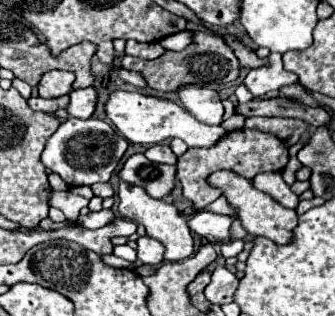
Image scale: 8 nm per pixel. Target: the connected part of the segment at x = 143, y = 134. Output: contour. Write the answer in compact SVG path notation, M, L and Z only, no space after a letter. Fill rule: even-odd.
M112 91L108 95L108 101L104 105L106 109L106 119L118 129L118 133L128 141L128 143L138 143L138 145L158 145L164 139L180 137L188 147L214 147L226 133L224 127L220 125L204 125L196 121L184 107L170 99L160 99L152 95L142 95L136 91Z

